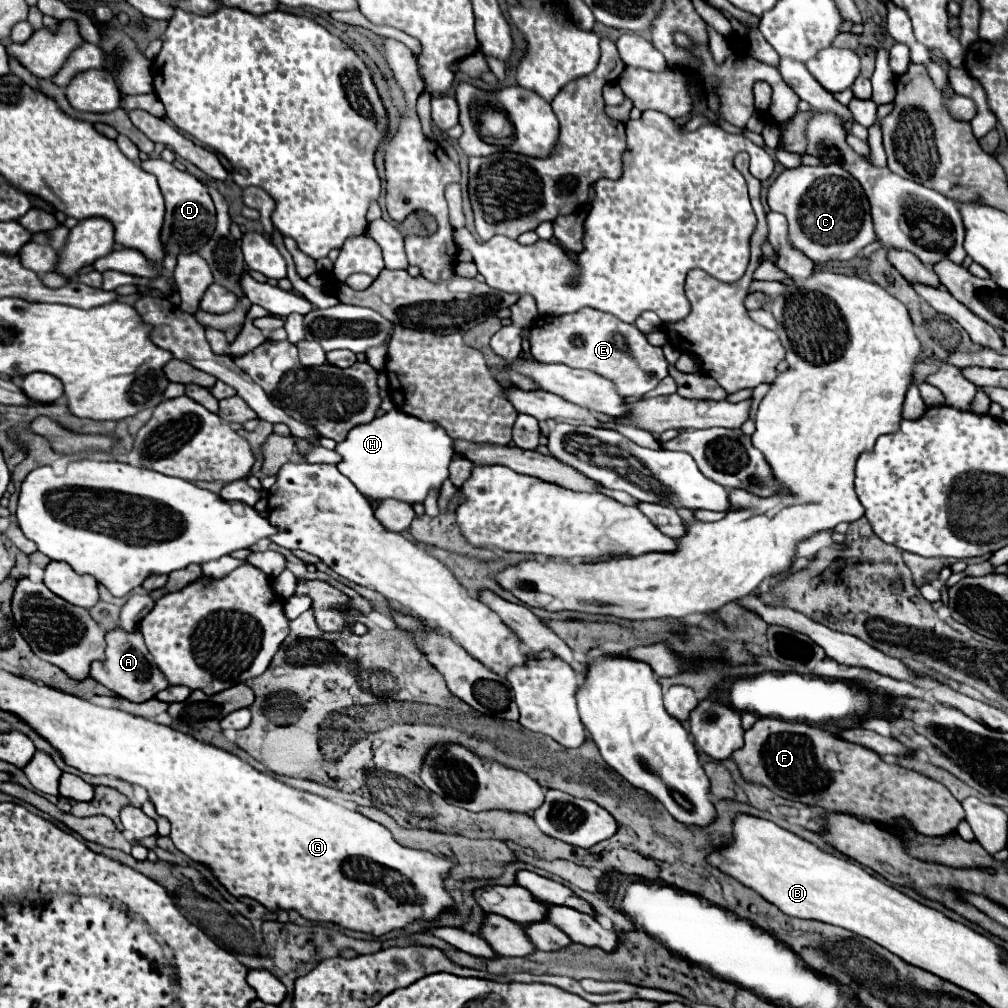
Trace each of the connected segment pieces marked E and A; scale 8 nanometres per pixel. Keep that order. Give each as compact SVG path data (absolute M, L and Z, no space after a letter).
M580 308L564 316L540 316L530 330L530 348L536 360L562 362L572 368L596 372L610 380L622 396L640 398L668 376L668 362L662 348L652 346L634 324L616 320L616 316L596 308Z
M116 626L114 630L108 630L106 632L106 652L104 654L106 654L104 660L94 660L92 662L90 676L96 682L104 684L114 694L118 694L118 696L122 696L122 698L126 698L130 702L146 702L146 700L156 696L158 700L170 704L170 702L182 702L182 700L186 700L190 696L188 686L170 686L168 688L168 680L164 678L160 668L156 668L150 652L148 652L148 648L144 644L140 628L136 628L134 632L126 632L120 626Z

